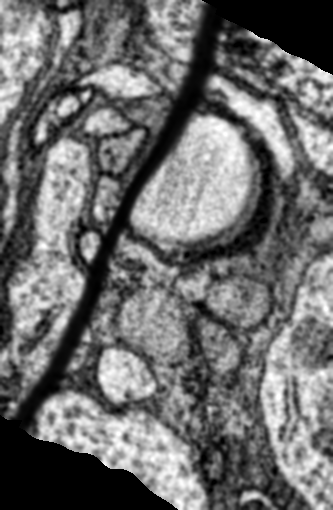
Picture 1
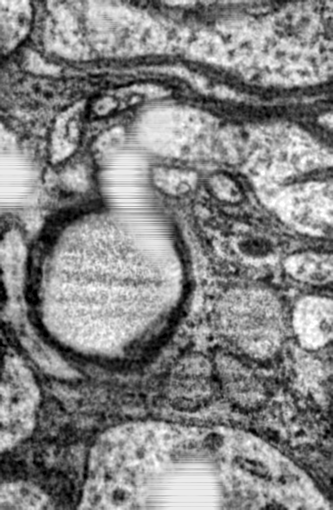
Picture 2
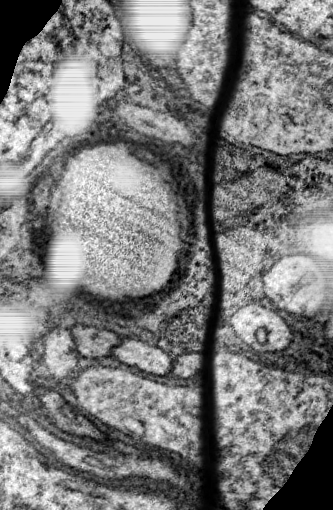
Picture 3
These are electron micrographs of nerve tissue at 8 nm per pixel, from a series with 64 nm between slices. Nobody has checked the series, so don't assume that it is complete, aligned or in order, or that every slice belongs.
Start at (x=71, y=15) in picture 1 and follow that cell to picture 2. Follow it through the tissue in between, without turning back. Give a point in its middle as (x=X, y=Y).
(x=32, y=61)

